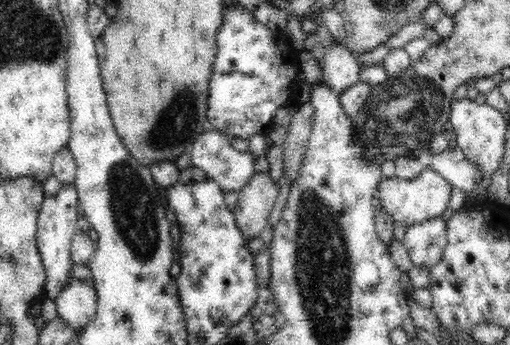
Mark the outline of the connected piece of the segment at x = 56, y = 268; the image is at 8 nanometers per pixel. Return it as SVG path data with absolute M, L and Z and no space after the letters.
M73 184L70 186L62 186L58 190L58 194L54 196L46 195L41 205L39 218L37 221L37 244L38 249L46 267L46 286L44 286L44 294L47 298L55 300L64 290L71 276L72 261L72 242L76 232L78 232L77 224L78 211L80 210L80 200L77 189Z

